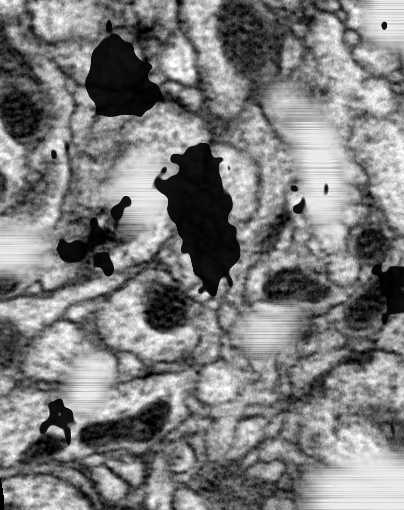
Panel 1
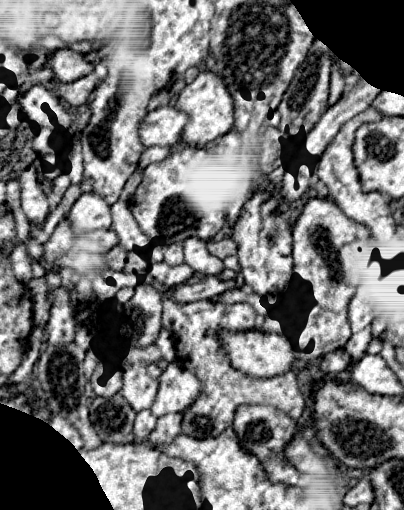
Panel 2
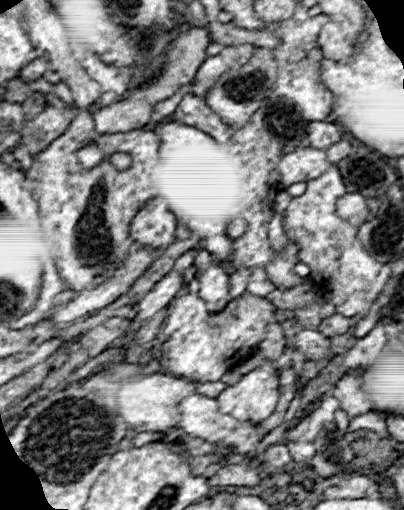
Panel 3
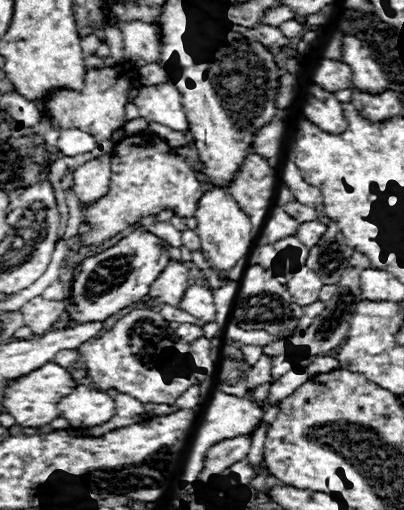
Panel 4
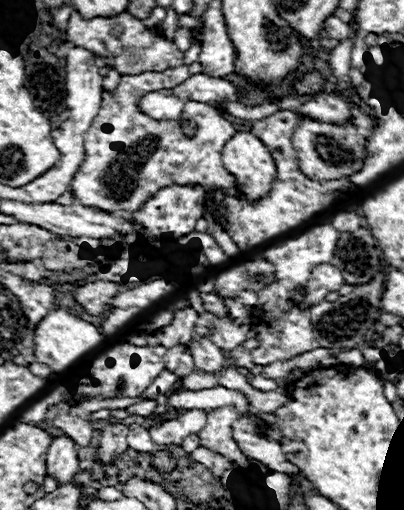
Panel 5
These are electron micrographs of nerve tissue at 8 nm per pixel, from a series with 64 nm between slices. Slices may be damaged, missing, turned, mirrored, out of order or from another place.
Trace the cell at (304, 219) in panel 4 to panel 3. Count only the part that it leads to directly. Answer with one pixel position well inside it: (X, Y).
(324, 135)

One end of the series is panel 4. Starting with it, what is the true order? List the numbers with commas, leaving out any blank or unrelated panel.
4, 1, 2, 5, 3

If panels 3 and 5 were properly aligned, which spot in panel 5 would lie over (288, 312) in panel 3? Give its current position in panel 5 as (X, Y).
(210, 322)

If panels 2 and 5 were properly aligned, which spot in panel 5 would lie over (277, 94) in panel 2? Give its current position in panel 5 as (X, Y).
(9, 275)

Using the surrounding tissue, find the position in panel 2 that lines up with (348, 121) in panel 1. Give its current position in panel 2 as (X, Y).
(226, 472)

